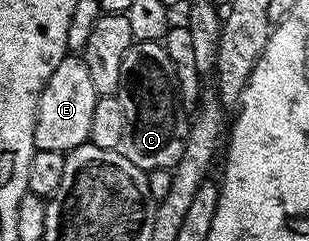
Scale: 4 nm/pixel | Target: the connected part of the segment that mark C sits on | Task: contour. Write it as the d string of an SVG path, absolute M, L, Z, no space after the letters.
M132 42L121 61L117 94L121 109L125 109L123 155L145 172L174 169L177 161L181 161L181 153L185 153L189 119L183 116L185 111L179 98L179 78L162 42Z

